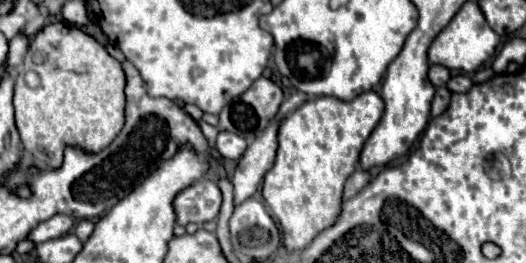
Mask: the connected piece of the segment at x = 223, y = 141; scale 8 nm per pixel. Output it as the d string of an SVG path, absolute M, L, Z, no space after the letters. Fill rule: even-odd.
M224 131L216 139L216 149L220 151L220 155L224 159L240 159L244 149L246 149L246 141L240 135Z

